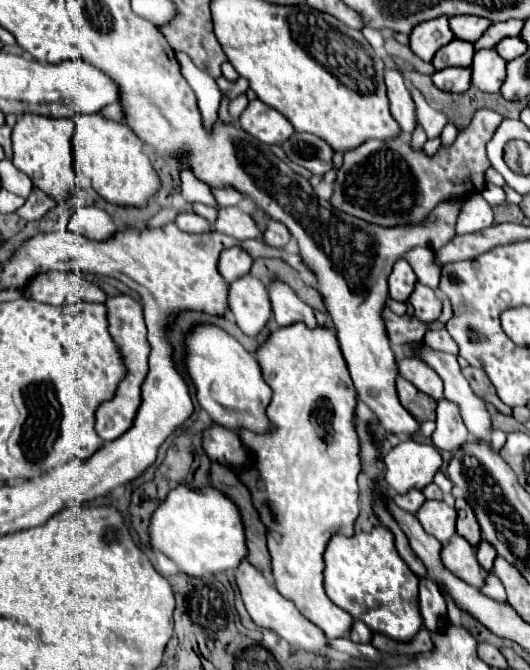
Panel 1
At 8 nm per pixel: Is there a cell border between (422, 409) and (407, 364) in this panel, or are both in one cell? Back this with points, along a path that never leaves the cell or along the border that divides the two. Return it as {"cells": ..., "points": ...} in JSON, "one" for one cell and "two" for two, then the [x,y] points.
{"cells":"two","points":[[399,375],[413,383],[419,391],[426,393],[437,402]]}

